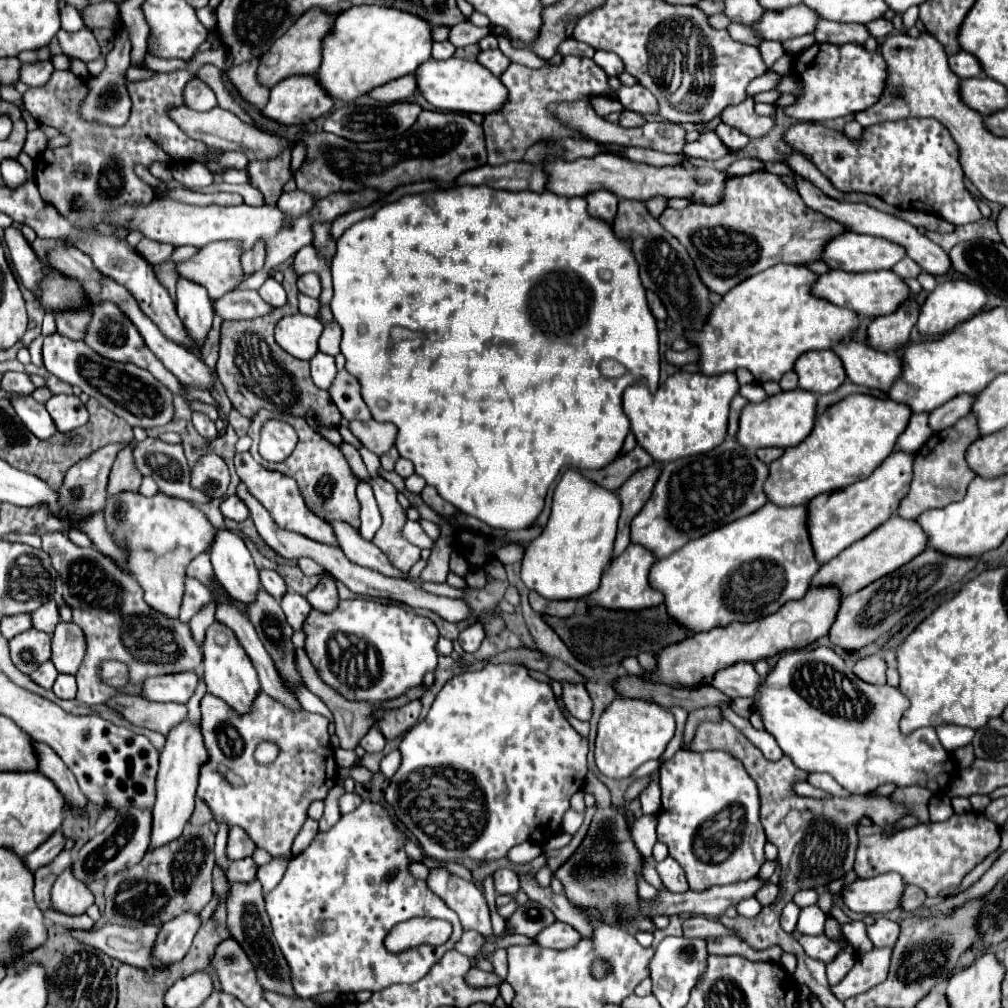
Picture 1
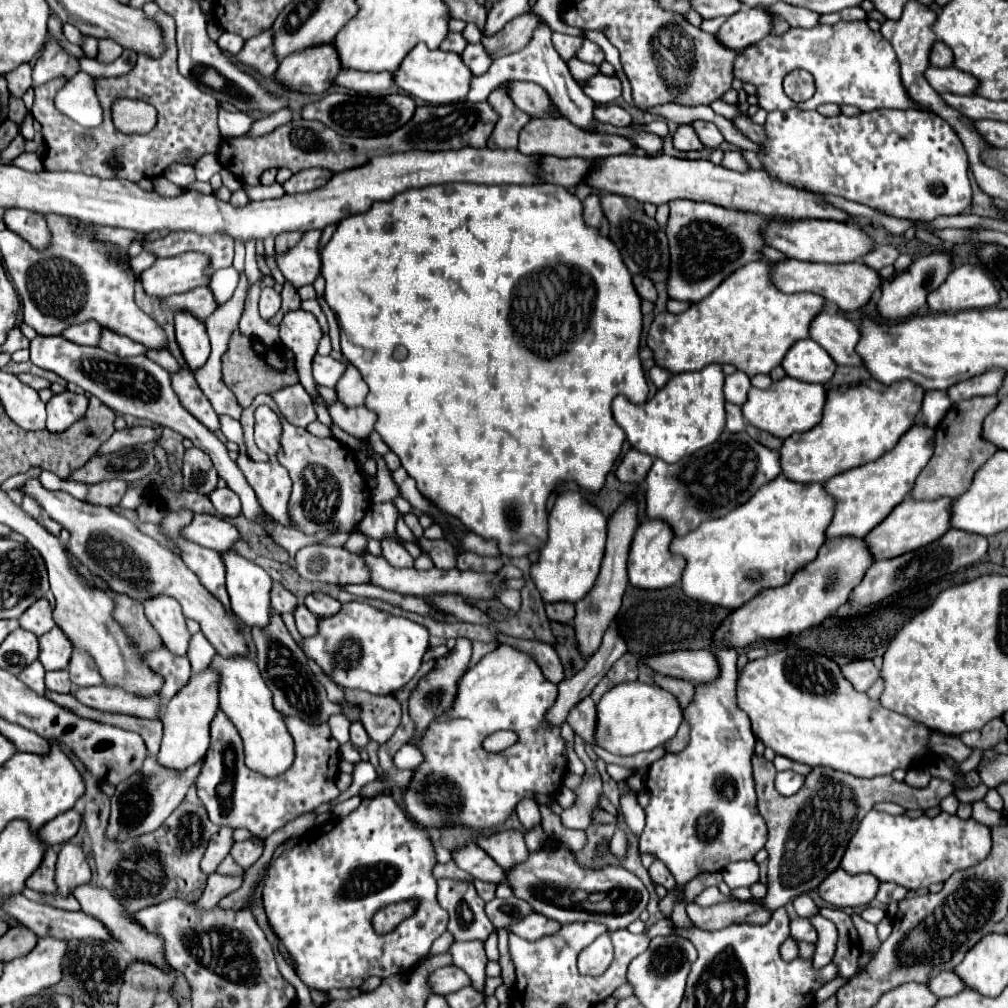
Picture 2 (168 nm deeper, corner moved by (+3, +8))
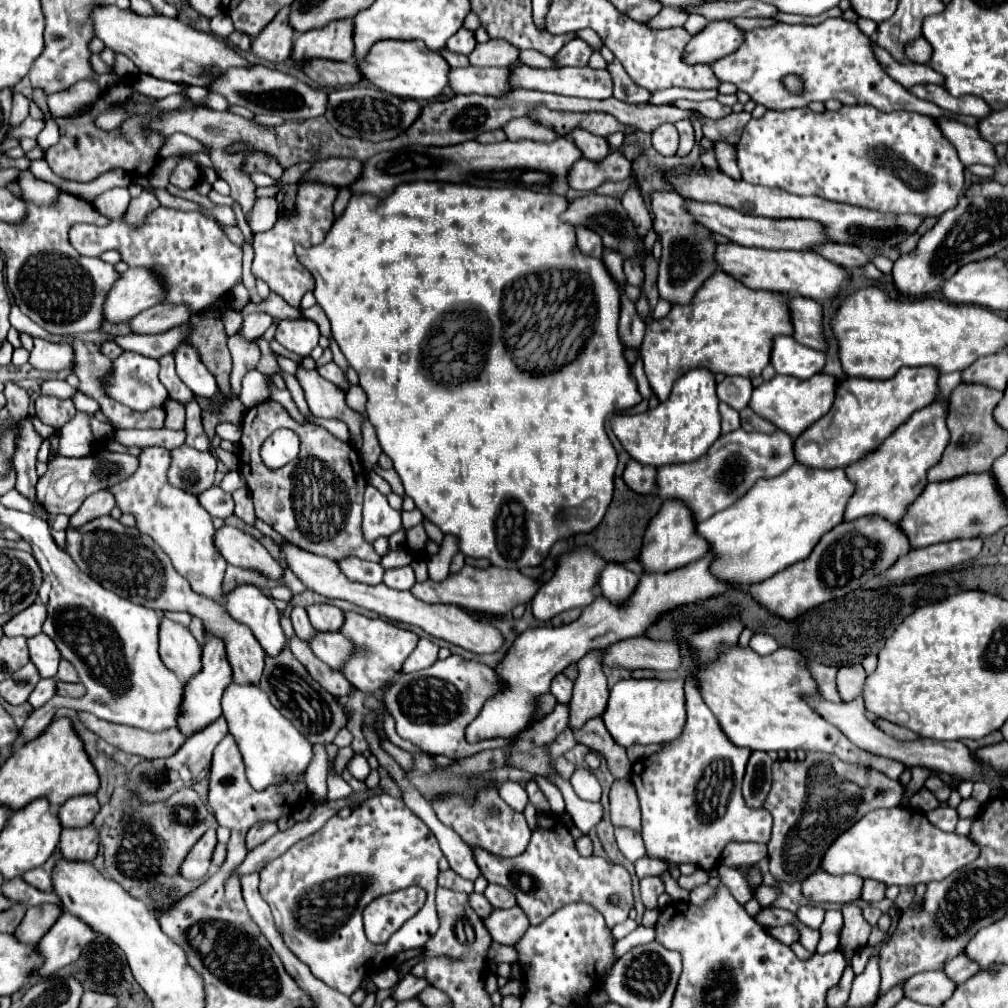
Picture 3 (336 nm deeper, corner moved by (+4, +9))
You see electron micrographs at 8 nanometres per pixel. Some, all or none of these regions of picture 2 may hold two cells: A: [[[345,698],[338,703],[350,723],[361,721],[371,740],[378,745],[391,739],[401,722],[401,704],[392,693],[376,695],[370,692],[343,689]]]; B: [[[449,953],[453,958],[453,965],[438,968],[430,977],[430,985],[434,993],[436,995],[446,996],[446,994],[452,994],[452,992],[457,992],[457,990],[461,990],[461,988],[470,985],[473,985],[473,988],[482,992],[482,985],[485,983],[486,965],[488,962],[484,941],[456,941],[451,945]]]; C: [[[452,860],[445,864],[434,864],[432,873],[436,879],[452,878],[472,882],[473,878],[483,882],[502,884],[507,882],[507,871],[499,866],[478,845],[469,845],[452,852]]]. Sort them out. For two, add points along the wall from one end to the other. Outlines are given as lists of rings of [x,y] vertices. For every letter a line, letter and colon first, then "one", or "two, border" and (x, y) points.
A: two, border (345, 697), (353, 700), (360, 708), (360, 720)
B: two, border (453, 965), (457, 965), (467, 974), (471, 984)
C: two, border (453, 858), (462, 868), (472, 878)

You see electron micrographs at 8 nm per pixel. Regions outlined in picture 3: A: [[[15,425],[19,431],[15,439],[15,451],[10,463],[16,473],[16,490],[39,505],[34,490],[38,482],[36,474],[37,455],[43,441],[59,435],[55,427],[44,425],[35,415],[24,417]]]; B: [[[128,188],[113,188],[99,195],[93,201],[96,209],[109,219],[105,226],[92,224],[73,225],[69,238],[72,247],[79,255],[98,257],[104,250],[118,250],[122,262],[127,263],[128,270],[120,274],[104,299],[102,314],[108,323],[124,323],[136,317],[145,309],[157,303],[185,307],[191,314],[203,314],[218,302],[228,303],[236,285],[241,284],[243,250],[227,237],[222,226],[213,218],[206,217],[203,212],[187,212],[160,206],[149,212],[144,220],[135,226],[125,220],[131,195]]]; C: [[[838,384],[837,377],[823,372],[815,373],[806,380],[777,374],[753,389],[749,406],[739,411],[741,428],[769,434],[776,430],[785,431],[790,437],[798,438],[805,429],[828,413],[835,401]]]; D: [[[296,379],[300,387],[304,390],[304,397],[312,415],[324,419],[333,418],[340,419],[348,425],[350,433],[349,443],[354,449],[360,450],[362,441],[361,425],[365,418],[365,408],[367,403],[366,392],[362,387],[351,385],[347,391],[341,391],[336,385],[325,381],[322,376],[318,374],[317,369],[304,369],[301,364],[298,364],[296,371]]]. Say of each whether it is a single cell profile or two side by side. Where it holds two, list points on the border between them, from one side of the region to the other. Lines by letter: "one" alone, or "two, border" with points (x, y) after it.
A: two, border (30, 416), (35, 431), (44, 440)
B: two, border (129, 268), (146, 267), (156, 277), (161, 284), (161, 302)
C: two, border (749, 405), (758, 415), (767, 419), (777, 429)
D: two, border (345, 391), (345, 403), (354, 411), (364, 414)

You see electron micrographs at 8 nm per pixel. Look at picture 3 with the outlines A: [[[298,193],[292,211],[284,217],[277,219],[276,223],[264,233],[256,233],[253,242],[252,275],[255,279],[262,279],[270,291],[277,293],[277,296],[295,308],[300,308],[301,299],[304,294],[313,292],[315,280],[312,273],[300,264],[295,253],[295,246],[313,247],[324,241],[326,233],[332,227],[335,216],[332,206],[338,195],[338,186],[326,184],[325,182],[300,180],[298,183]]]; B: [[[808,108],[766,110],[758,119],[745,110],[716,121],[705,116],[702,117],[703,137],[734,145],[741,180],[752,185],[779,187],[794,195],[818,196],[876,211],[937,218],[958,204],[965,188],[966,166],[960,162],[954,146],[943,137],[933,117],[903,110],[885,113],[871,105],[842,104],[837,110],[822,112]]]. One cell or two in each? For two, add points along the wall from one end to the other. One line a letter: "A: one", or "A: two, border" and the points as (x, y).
A: one
B: two, border (751, 117), (741, 130), (735, 145)

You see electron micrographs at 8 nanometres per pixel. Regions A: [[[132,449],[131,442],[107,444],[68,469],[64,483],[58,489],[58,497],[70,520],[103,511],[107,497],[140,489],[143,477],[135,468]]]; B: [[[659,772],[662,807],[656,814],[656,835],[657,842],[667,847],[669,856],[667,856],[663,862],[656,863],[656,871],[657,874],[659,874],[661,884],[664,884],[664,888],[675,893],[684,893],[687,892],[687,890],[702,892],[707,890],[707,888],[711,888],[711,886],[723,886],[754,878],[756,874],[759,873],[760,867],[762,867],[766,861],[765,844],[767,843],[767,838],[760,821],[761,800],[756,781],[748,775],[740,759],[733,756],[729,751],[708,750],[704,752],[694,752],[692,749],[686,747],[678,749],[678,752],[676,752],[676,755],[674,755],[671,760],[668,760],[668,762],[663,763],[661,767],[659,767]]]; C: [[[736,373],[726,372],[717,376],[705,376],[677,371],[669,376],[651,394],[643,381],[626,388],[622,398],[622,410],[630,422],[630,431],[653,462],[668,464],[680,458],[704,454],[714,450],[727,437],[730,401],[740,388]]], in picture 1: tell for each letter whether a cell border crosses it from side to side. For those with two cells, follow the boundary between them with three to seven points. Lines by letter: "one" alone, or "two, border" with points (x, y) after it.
A: two, border (131, 444), (125, 446), (113, 461), (105, 487), (108, 496)
B: two, border (669, 854), (683, 870), (689, 889)
C: one

